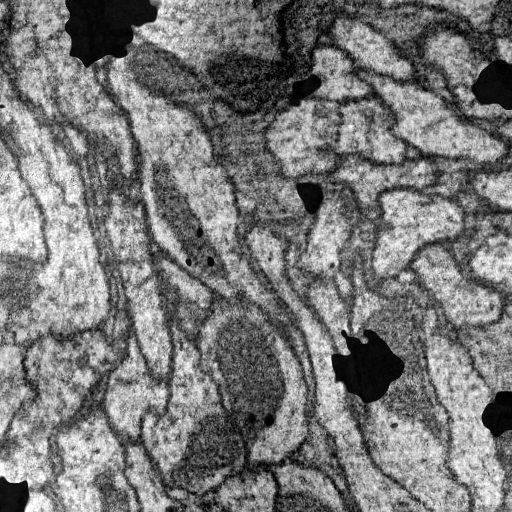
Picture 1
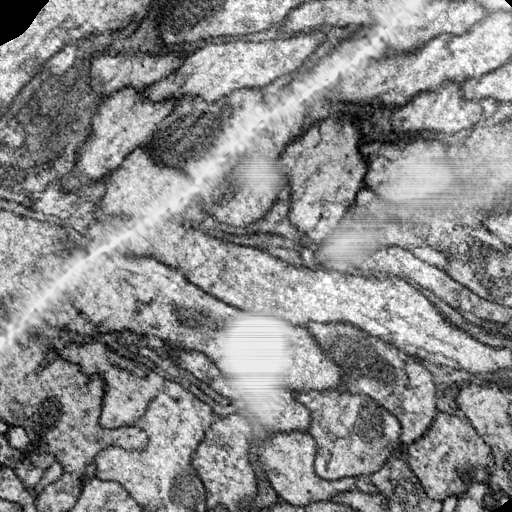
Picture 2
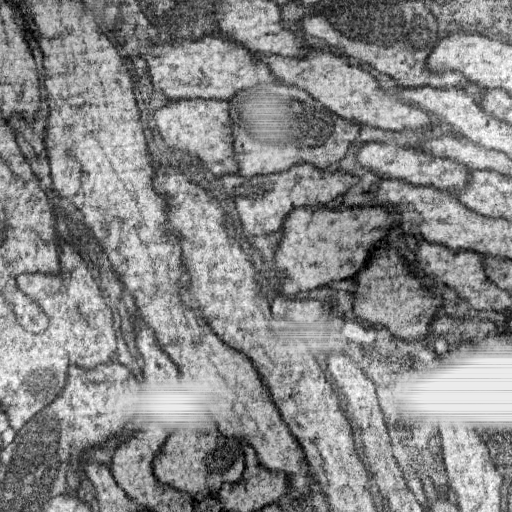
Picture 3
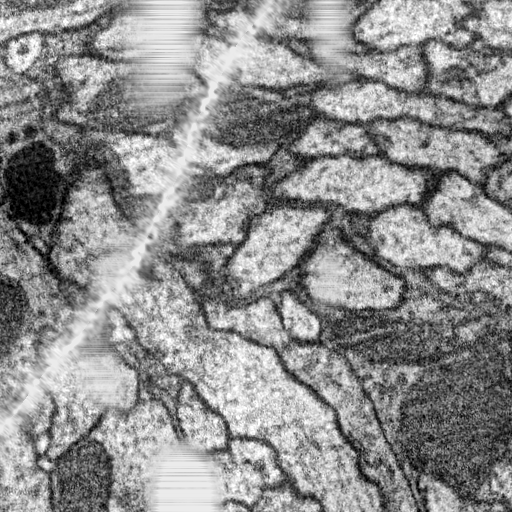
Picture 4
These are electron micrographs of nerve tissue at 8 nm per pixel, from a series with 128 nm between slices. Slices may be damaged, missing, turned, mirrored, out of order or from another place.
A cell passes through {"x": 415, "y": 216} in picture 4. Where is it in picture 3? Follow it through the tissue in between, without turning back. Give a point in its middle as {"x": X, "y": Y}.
{"x": 463, "y": 272}

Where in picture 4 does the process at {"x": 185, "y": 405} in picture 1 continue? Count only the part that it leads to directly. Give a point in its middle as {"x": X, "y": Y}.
{"x": 245, "y": 470}

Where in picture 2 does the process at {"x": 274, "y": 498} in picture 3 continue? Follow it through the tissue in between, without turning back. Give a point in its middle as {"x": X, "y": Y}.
{"x": 403, "y": 386}

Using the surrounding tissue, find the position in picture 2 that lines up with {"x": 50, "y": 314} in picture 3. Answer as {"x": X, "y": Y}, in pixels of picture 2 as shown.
{"x": 149, "y": 432}

